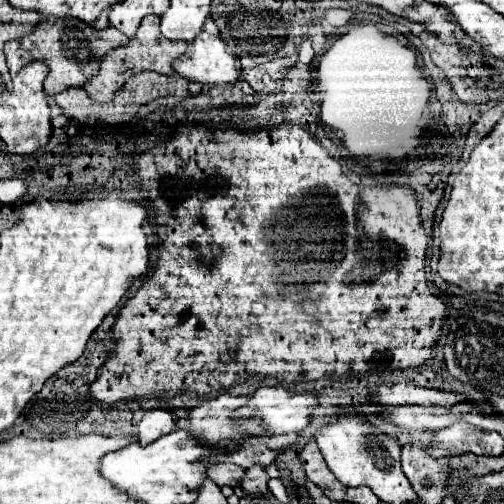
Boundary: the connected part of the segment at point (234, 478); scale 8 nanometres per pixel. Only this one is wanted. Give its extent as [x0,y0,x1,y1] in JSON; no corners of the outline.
[209,463,245,487]

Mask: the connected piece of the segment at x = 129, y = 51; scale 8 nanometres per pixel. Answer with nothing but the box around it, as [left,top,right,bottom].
[85,15,187,103]

